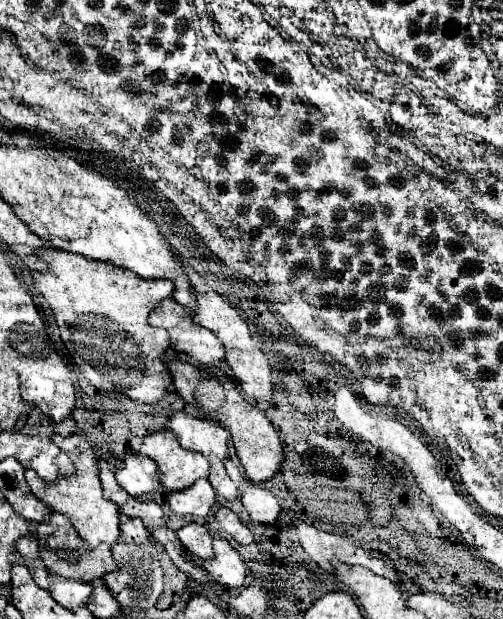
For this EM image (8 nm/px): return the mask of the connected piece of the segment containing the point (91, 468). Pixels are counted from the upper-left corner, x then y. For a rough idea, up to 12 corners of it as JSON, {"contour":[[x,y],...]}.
{"contour":[[82,434],[52,440],[76,476],[30,492],[64,514],[88,546],[116,544],[120,510],[104,498],[100,460]]}

